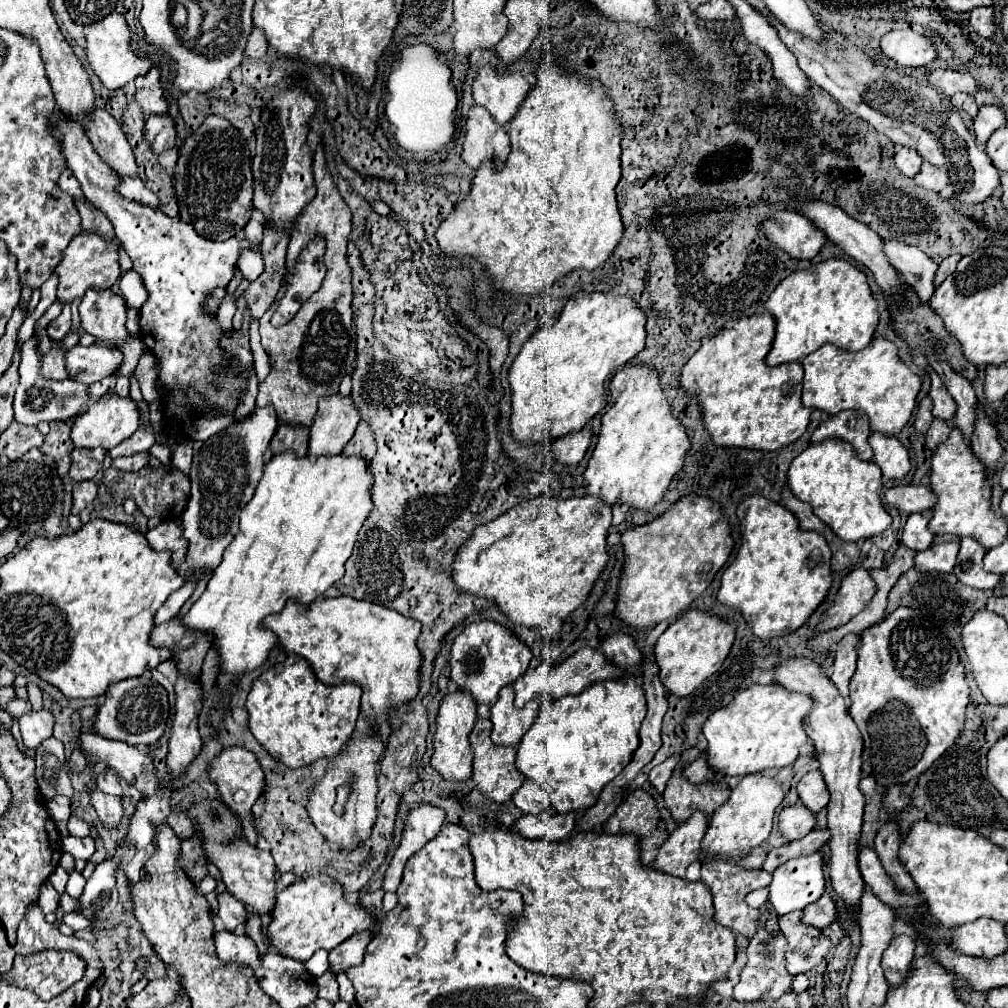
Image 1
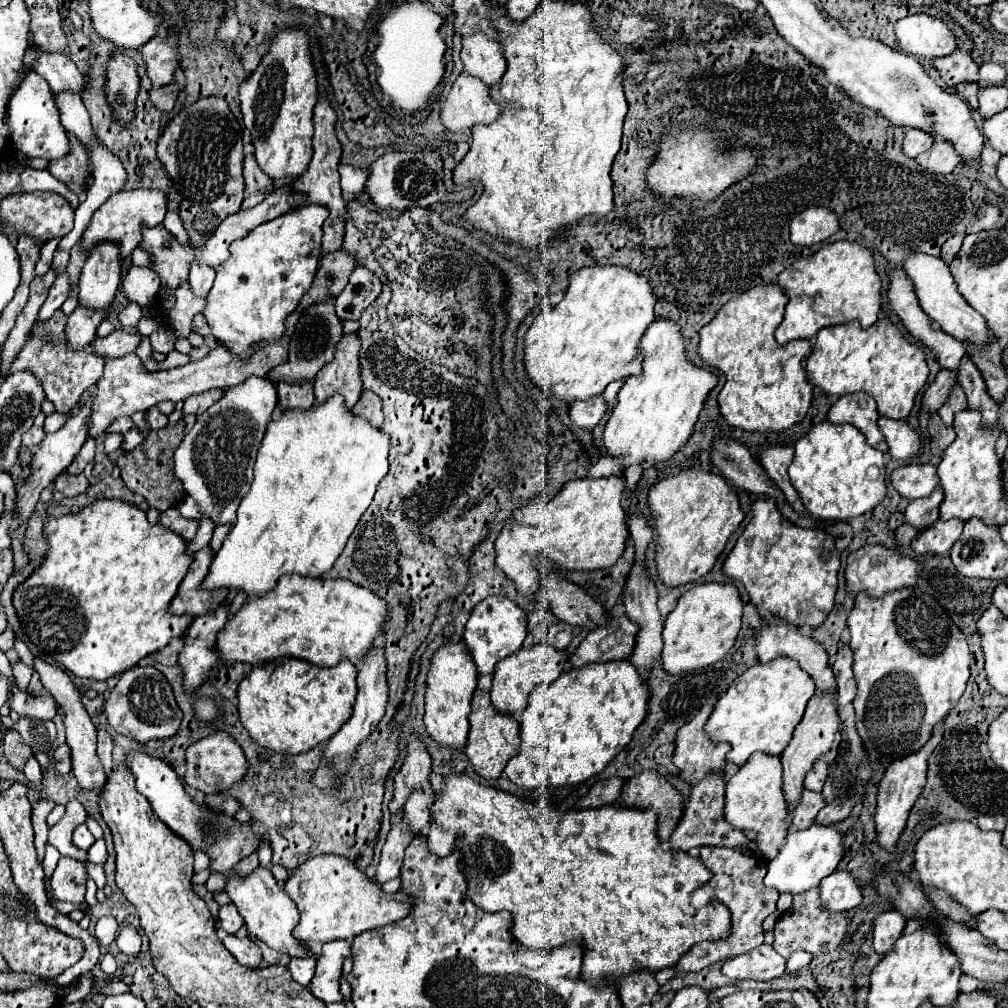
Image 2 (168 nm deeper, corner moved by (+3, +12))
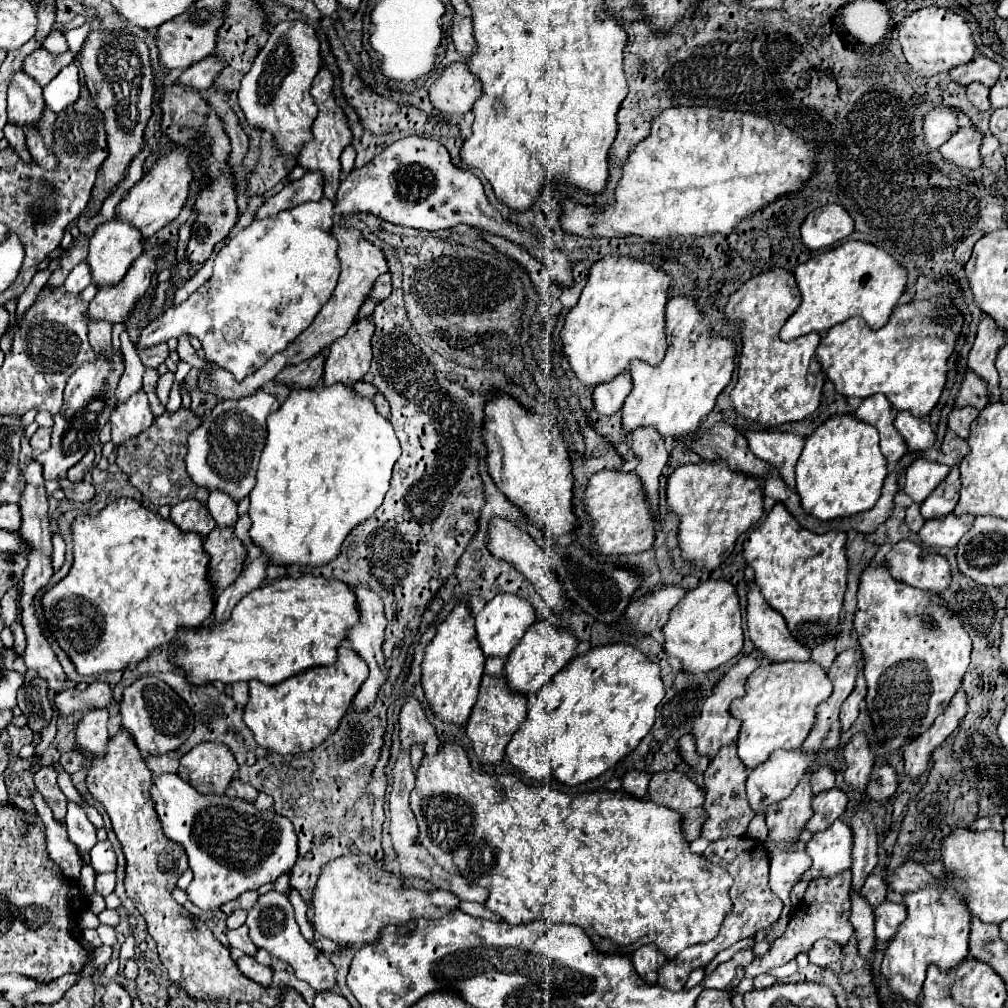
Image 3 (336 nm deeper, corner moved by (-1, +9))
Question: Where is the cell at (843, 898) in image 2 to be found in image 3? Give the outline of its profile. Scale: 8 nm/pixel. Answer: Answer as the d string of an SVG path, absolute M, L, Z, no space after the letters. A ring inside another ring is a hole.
M872 872L866 880L866 884L862 886L862 896L868 898L868 902L872 906L878 906L886 900L886 892L888 892L888 884L886 884L886 878L882 872Z

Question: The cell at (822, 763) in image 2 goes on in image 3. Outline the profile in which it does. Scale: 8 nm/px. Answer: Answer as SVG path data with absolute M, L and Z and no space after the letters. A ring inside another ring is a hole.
M818 768L816 772L812 772L810 776L810 786L812 786L812 794L820 794L824 790L830 790L834 788L834 782L836 782L836 774L828 768Z

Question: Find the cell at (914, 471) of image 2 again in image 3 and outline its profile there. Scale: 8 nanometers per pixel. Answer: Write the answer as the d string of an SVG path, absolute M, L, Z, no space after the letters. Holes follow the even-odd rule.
M926 458L914 460L908 470L904 472L902 490L918 504L922 504L928 494L948 476L950 468L938 462L930 462Z

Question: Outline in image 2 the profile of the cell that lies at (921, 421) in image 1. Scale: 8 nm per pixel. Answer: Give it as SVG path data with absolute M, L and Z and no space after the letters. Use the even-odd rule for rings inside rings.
M940 371L936 375L936 379L928 385L928 389L922 395L922 411L926 411L926 413L938 411L944 405L944 401L946 401L946 397L948 397L948 393L950 393L954 383L956 383L954 373Z

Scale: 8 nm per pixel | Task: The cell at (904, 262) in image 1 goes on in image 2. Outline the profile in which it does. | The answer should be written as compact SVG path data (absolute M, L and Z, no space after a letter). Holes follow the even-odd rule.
M910 253L904 259L904 271L906 275L912 279L914 283L914 291L920 299L922 309L928 313L928 317L932 321L936 321L946 333L958 337L958 341L972 341L976 345L986 345L990 341L994 341L994 337L990 337L990 331L986 329L986 321L984 317L974 311L964 297L956 291L956 283L948 271L948 265L934 255L926 255L926 253Z

